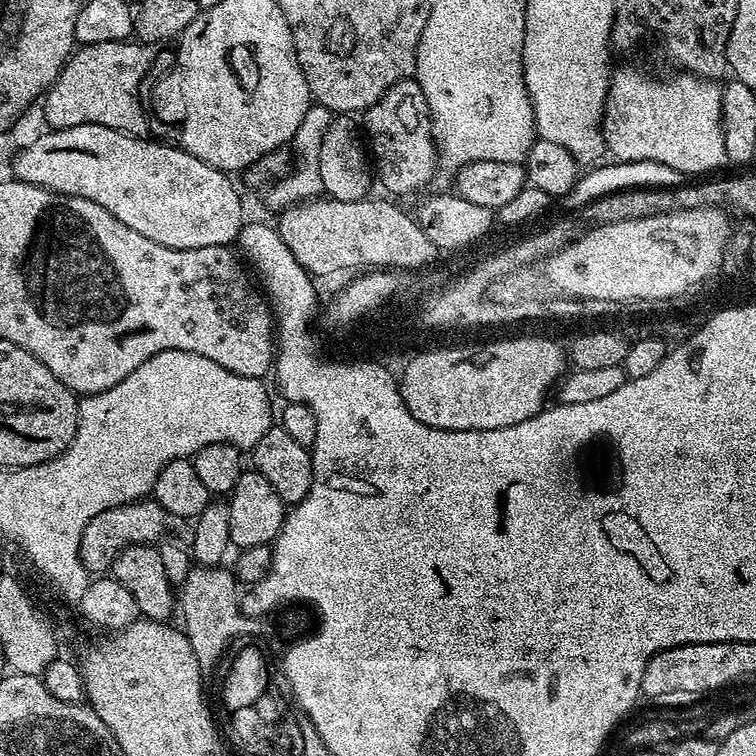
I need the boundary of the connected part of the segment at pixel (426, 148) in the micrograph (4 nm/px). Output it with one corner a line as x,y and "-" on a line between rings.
415,78
390,86
390,90
386,90
386,94
382,94
382,98
378,98
378,102
363,113
362,128
370,141
375,179
386,191
393,192
388,193
393,197
408,196
426,187
432,175
438,172
436,141
432,138
432,115
426,94
422,94
422,86

